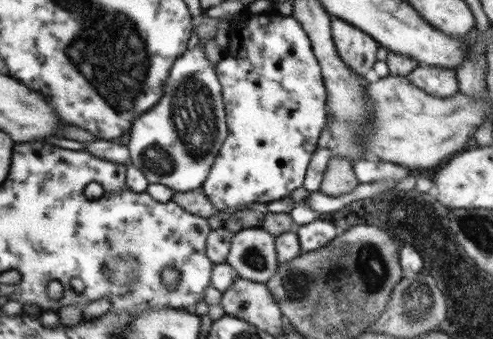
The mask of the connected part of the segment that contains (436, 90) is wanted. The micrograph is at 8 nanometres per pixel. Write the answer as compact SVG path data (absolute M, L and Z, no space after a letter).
M418 65L408 77L419 89L435 97L451 97L459 91L456 71L452 69Z

